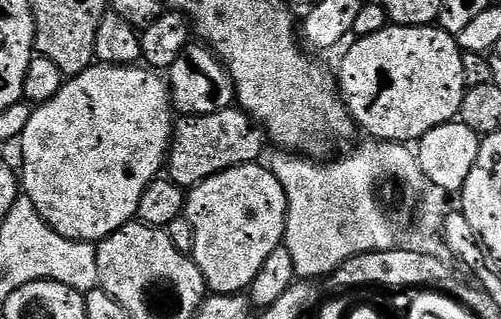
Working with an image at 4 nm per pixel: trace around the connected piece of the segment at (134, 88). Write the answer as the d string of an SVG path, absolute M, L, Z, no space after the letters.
M95 63L80 75L69 78L63 84L61 91L51 101L34 109L32 119L28 119L28 127L24 127L20 138L22 145L22 169L20 168L20 189L25 197L32 199L32 207L40 211L44 223L52 227L64 239L73 241L88 241L97 243L108 235L115 233L120 226L131 224L138 216L140 207L140 195L144 195L144 187L152 183L154 178L163 172L166 158L170 151L170 138L174 135L176 113L170 100L170 87L165 76L138 65L103 65Z

